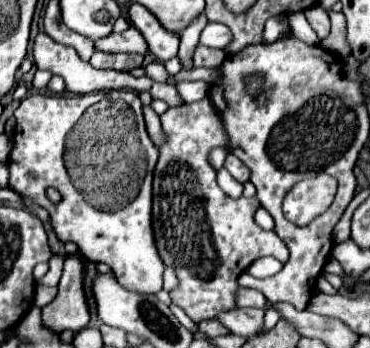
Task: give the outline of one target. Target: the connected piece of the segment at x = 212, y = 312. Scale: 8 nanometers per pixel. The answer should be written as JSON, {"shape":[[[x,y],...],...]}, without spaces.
{"shape":[[[206,97],[192,104],[185,103],[182,107],[169,107],[166,113],[160,115],[160,121],[168,135],[168,143],[160,147],[160,159],[154,171],[154,209],[152,209],[154,237],[162,261],[174,267],[180,279],[180,285],[174,291],[170,291],[172,303],[180,305],[194,323],[200,323],[204,319],[214,319],[222,311],[236,309],[236,287],[238,287],[236,277],[240,275],[240,271],[246,271],[252,261],[264,255],[272,255],[280,263],[286,263],[288,249],[276,233],[264,231],[262,227],[256,225],[254,213],[260,207],[256,197],[242,196],[230,199],[218,187],[216,171],[208,163],[208,151],[212,147],[224,147],[228,141],[228,133],[224,131],[224,123],[216,113],[216,107],[210,98]]]}

